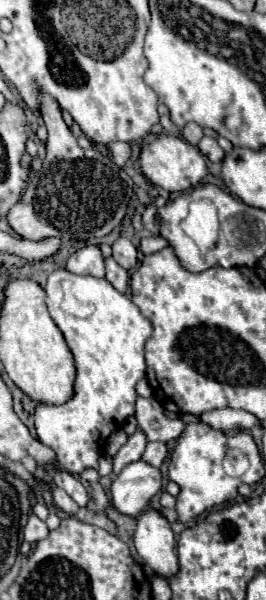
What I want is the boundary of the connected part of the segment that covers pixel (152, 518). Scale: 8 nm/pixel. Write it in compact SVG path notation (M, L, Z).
M156 508L146 510L138 518L138 526L134 532L134 544L138 556L164 580L176 576L178 556L176 556L176 542L170 530L170 524L158 514Z

